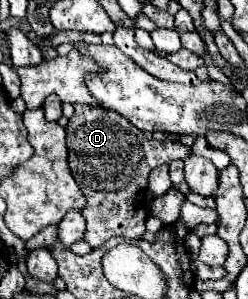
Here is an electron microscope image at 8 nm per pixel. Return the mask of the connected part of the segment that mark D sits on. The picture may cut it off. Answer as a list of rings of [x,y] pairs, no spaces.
[[[75,104],[75,114],[67,124],[67,146],[71,174],[87,198],[81,214],[87,220],[85,242],[91,248],[103,246],[113,236],[139,240],[149,216],[145,196],[149,172],[159,164],[185,160],[191,154],[191,148],[181,142],[147,140],[121,114],[91,104]]]

